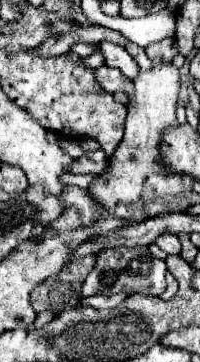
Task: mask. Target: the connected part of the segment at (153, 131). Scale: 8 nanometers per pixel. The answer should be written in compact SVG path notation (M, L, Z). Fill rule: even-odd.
M167 62L167 64L153 64L151 70L139 70L139 76L133 80L135 96L127 104L127 120L125 120L125 136L109 160L107 170L97 178L97 182L91 184L89 194L103 204L105 208L113 208L117 202L127 204L137 220L141 220L141 208L147 205L149 200L163 198L163 196L175 196L181 192L181 176L179 174L167 174L159 164L159 142L161 134L167 126L177 126L175 118L175 102L179 94L179 70Z

